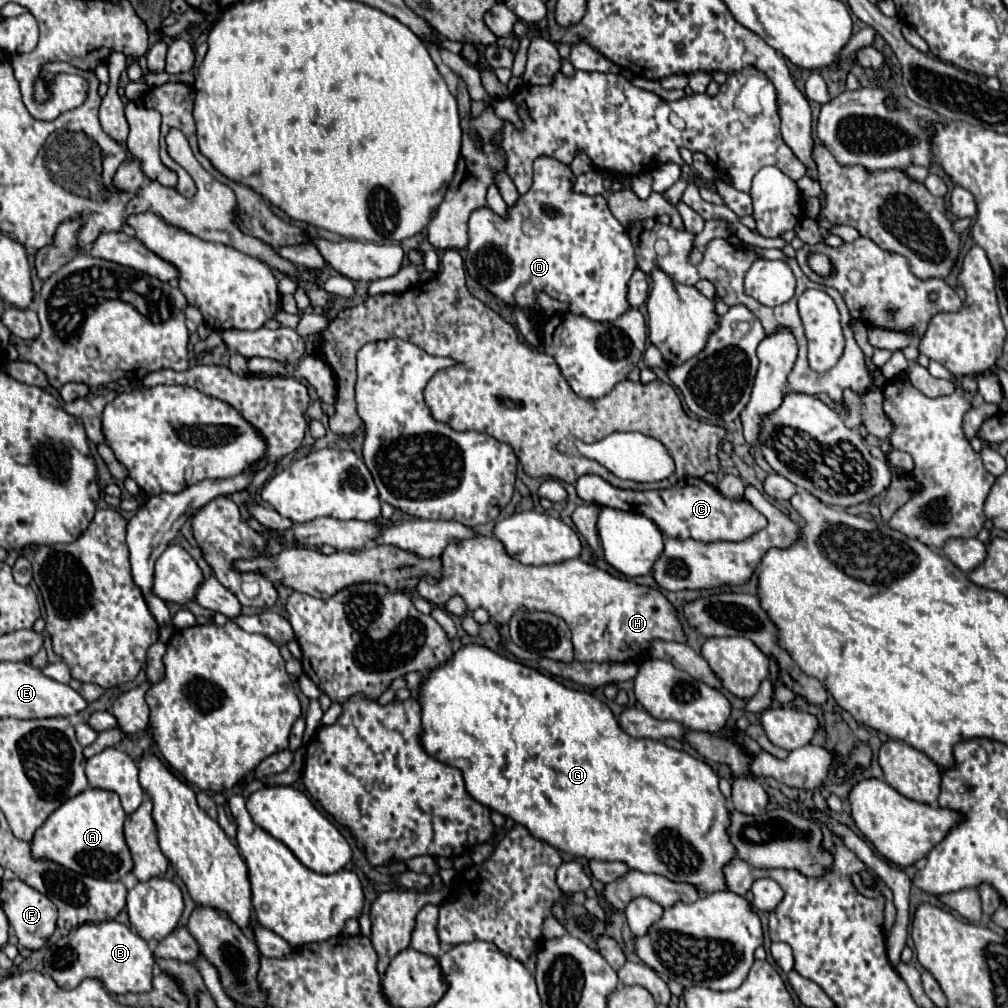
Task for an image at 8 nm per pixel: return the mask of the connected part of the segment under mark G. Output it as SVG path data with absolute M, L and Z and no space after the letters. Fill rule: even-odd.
M468 644L468 646L460 648L450 662L446 662L444 666L430 672L430 676L422 684L420 704L422 704L422 738L420 738L420 742L422 742L424 750L430 756L438 758L440 762L458 768L464 774L468 794L476 802L526 826L534 838L540 838L544 842L548 842L550 846L554 846L556 850L568 852L578 858L588 858L588 860L594 858L594 860L604 860L604 862L616 860L616 862L624 862L628 868L638 868L640 872L654 872L654 874L666 876L672 882L692 884L700 894L704 894L704 892L712 894L712 892L726 888L724 866L728 866L732 862L732 858L736 856L736 848L728 836L730 810L726 806L724 794L718 788L718 774L712 770L710 764L690 756L688 752L668 748L660 740L652 740L652 738L640 740L640 738L628 736L626 732L622 732L622 728L620 728L616 716L610 712L610 708L604 702L600 702L598 698L594 698L592 694L580 692L580 690L570 690L570 688L562 686L560 682L556 682L554 678L544 676L544 674L540 674L524 664L518 664L514 660L508 660L508 658L504 658L484 646L478 646L478 644Z

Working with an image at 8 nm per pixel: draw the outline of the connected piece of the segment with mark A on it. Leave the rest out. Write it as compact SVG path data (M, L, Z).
M88 788L78 796L66 800L58 810L54 810L42 828L34 834L32 854L34 858L46 856L64 868L70 868L78 874L100 878L100 880L120 880L132 872L134 860L124 842L124 810L120 798L114 792Z

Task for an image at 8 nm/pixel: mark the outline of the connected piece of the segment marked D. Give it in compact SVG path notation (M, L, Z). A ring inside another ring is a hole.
M546 156L534 160L532 186L526 194L518 198L518 202L532 204L524 206L516 214L516 218L514 206L508 206L506 216L498 216L488 206L476 208L470 214L464 268L504 306L516 306L526 314L542 314L542 308L538 304L538 292L546 292L548 296L570 304L570 312L574 314L584 314L598 322L612 322L632 308L628 304L628 280L638 268L634 258L634 246L626 228L612 216L608 200L600 194L588 196L582 192L574 192L574 182L576 176L572 174L570 166Z

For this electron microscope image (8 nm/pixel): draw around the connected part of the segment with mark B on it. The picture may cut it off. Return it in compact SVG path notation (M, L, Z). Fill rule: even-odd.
M116 920L106 922L86 922L72 930L68 934L66 946L52 946L46 950L44 956L44 970L56 980L60 988L76 988L84 978L100 978L104 980L108 992L112 994L128 994L128 992L150 992L152 990L152 968L154 968L154 956L148 944L126 924L120 924Z

